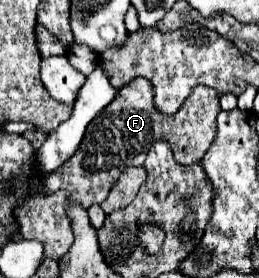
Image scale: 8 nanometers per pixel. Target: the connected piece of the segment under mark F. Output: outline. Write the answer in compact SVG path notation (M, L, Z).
M134 78L120 88L118 96L90 122L86 136L76 154L44 180L44 196L30 198L18 206L16 218L24 240L38 240L44 246L44 258L60 260L72 246L74 236L66 218L66 204L80 202L84 208L100 204L118 176L128 166L142 166L154 142L166 140L174 158L182 166L200 162L216 136L216 116L220 112L220 94L210 86L194 86L176 114L162 114L154 106L154 86L146 78Z

